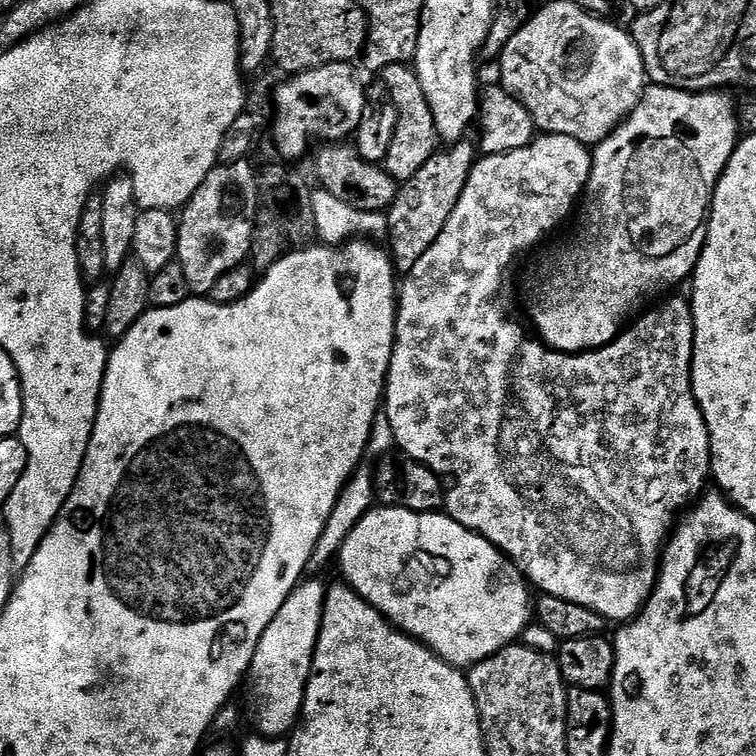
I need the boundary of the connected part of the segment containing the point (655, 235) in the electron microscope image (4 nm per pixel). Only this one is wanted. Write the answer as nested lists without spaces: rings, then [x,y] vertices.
[[[645,87],[644,97],[638,102],[636,109],[617,127],[616,131],[611,132],[603,142],[595,145],[592,157],[592,177],[589,178],[588,187],[582,197],[584,213],[580,216],[581,228],[576,232],[576,241],[569,248],[556,248],[553,252],[542,253],[529,266],[528,273],[524,276],[524,308],[532,315],[532,324],[537,332],[535,335],[551,351],[575,354],[591,352],[593,348],[604,348],[625,331],[626,325],[633,317],[643,313],[646,306],[653,303],[651,300],[655,296],[670,291],[675,284],[682,283],[684,279],[687,281],[695,273],[696,264],[700,260],[700,252],[704,249],[704,236],[701,232],[710,215],[716,183],[719,176],[724,173],[724,168],[728,165],[728,160],[731,159],[732,152],[735,151],[738,143],[738,135],[736,136],[738,108],[735,103],[732,105],[732,100],[728,95],[729,93],[724,90],[684,92],[680,88]]]

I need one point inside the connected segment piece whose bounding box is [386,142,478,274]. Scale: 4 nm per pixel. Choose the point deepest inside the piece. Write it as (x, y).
(423, 205)

